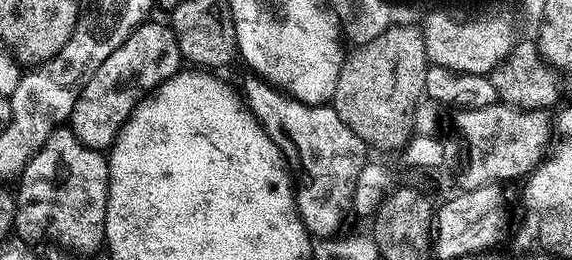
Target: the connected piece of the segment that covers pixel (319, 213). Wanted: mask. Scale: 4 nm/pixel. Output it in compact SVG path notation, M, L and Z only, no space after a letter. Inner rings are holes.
M247 76L241 85L241 94L247 107L253 112L255 119L267 130L267 135L278 144L280 150L288 155L295 154L295 162L299 165L297 170L297 185L295 186L295 203L299 209L301 220L305 224L307 233L316 239L330 239L338 235L346 220L347 214L352 213L351 201L353 188L357 184L357 176L361 176L361 168L369 161L369 147L367 143L358 138L337 116L334 105L310 106L290 98L281 90L263 81L258 76Z

